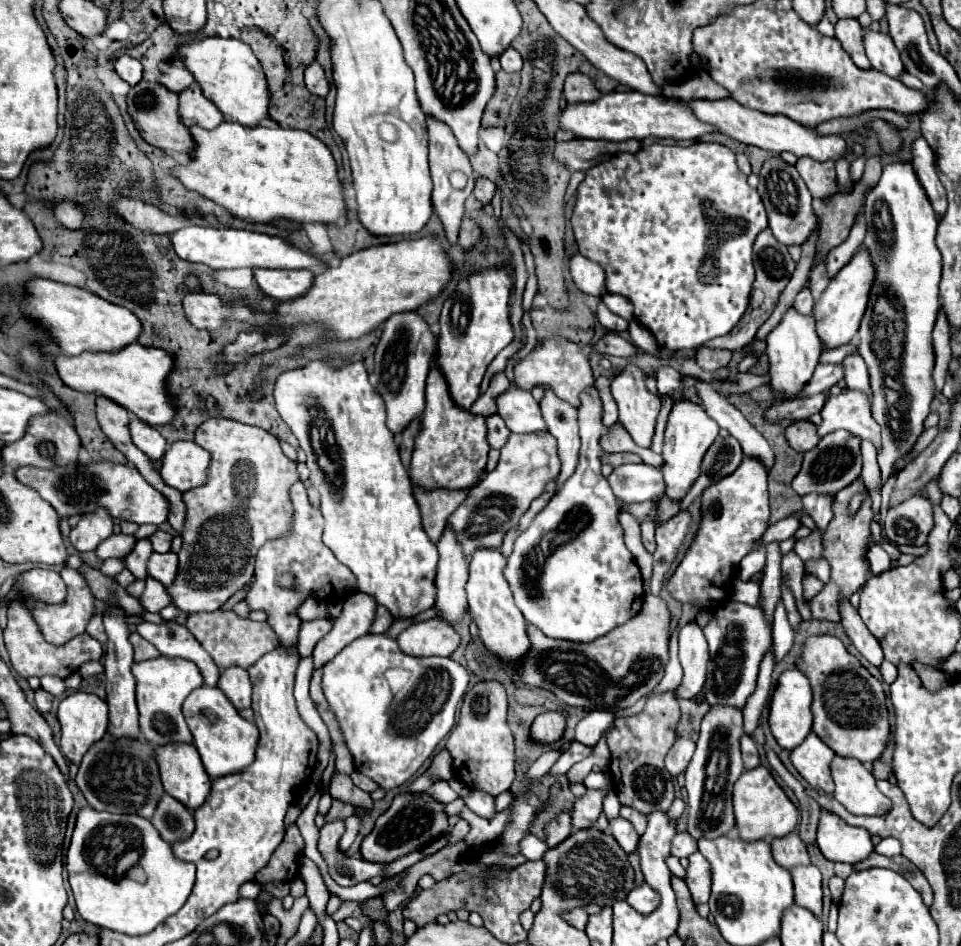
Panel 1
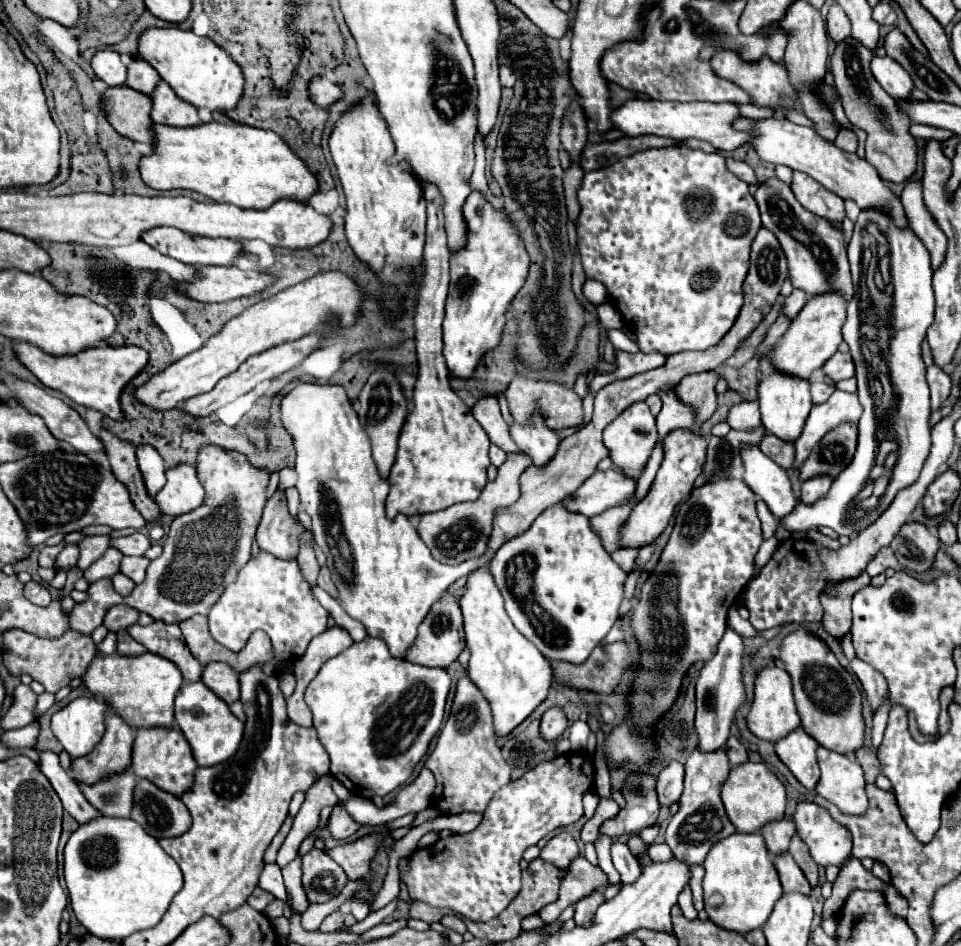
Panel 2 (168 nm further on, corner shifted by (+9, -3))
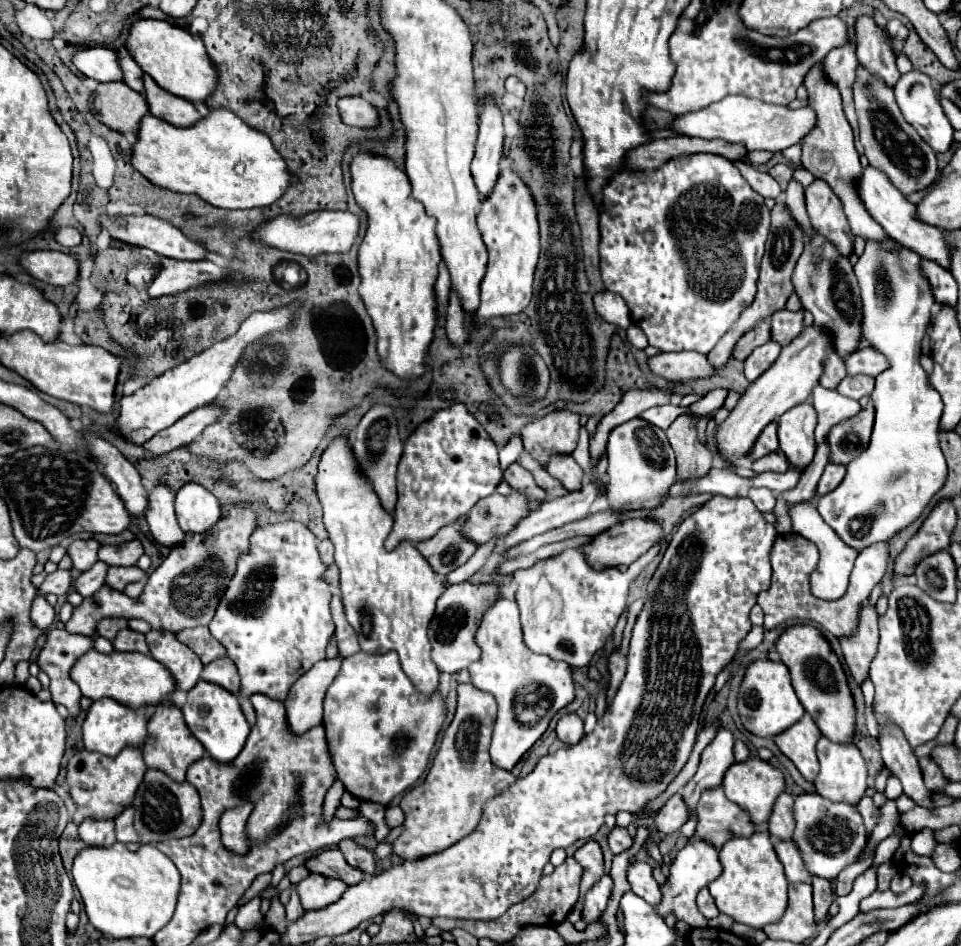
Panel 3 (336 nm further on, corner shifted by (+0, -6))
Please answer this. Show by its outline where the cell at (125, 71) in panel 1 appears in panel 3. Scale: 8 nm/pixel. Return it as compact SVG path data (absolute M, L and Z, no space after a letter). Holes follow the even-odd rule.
M92 46L76 52L72 56L76 70L96 82L116 82L122 80L122 70L118 66L118 54L106 46Z

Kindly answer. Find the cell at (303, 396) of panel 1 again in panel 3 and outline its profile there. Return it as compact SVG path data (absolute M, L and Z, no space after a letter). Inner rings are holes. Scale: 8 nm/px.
M346 438L334 440L324 450L316 476L316 492L324 508L324 524L340 568L346 620L358 636L360 650L368 654L398 652L400 664L414 688L422 696L432 696L440 684L440 672L430 658L426 630L434 616L436 600L448 588L444 578L432 574L432 568L420 558L412 542L402 542L392 552L384 550L392 516L380 506L372 486L360 474Z

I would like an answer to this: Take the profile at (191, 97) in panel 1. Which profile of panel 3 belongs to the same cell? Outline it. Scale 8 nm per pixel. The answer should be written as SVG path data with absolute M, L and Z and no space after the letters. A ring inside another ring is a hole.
M144 76L142 82L144 82L144 96L148 100L148 110L156 118L162 118L172 126L180 126L180 128L192 126L202 118L192 102L178 98L174 94L168 94L148 76Z

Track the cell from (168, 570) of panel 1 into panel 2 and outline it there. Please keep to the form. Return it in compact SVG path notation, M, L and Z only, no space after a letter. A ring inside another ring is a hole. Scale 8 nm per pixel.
M123 557L123 567L121 573L127 575L129 579L133 579L135 583L143 583L147 577L147 567L149 567L149 559L147 557Z

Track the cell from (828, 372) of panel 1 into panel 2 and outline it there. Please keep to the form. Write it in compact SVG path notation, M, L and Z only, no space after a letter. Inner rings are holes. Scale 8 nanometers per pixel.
M835 353L823 367L821 367L823 375L827 375L829 379L833 379L835 383L841 379L849 379L855 375L855 365L849 353Z

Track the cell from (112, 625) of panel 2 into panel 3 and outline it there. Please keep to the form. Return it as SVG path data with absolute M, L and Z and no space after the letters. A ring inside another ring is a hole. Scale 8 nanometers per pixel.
M102 618L98 622L98 626L96 626L96 634L104 636L104 638L108 638L112 642L116 638L116 632L126 628L126 626L128 626L126 618Z

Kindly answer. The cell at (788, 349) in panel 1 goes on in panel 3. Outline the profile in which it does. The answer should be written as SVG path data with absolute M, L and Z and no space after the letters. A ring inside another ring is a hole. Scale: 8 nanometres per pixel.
M804 402L784 418L778 420L778 438L780 438L780 450L784 452L788 466L794 470L806 470L808 464L814 458L816 452L816 440L814 440L814 428L816 428L816 414L814 406Z

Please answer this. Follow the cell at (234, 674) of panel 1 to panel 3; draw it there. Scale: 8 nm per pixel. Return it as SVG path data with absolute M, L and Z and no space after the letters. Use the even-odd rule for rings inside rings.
M228 656L216 658L208 666L204 666L202 680L220 684L222 688L226 688L232 694L238 694L238 690L240 690L240 676L236 674L236 666Z

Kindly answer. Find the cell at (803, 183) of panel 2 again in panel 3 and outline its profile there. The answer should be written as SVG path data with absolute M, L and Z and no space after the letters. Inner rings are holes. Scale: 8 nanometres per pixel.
M814 180L806 188L806 208L808 208L808 216L810 216L814 230L818 234L822 234L840 254L850 256L852 248L854 248L854 238L852 238L852 234L848 234L848 220L844 218L844 210L840 210L840 200L836 198L836 194L832 194L832 190L828 190L826 182Z

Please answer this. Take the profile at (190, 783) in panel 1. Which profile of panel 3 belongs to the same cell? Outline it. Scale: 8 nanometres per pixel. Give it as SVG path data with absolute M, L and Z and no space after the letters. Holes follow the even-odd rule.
M168 700L168 702L160 702L148 722L148 730L152 734L152 740L142 748L144 754L144 762L148 768L156 768L156 770L166 770L166 774L172 780L184 782L186 780L186 770L188 766L196 760L204 756L204 746L192 738L192 734L188 734L188 728L184 726L184 718L180 714L180 708Z

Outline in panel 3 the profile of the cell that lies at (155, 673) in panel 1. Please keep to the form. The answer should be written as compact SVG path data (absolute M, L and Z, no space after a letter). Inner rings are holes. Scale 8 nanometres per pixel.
M92 648L76 660L76 664L72 666L70 678L80 686L82 696L86 696L88 700L94 702L94 700L100 700L102 696L108 696L128 708L156 706L176 690L176 684L172 682L172 676L168 674L168 670L158 666L154 658L146 654L136 654L136 652L114 650L110 654L102 654Z

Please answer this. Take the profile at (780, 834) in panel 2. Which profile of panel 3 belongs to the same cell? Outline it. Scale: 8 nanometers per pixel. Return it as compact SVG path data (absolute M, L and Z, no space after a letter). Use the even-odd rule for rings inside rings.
M782 792L780 798L774 802L772 814L768 818L768 832L772 840L790 840L792 838L792 832L794 832L792 804L794 804L794 798L788 792Z

